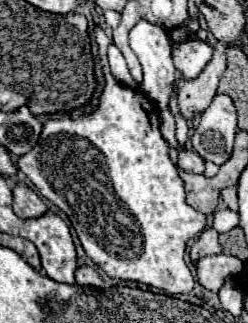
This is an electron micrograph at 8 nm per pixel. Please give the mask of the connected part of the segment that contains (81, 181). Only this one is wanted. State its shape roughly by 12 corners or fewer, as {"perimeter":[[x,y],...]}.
{"perimeter":[[115,81],[19,157],[109,277],[189,293],[205,215]]}

